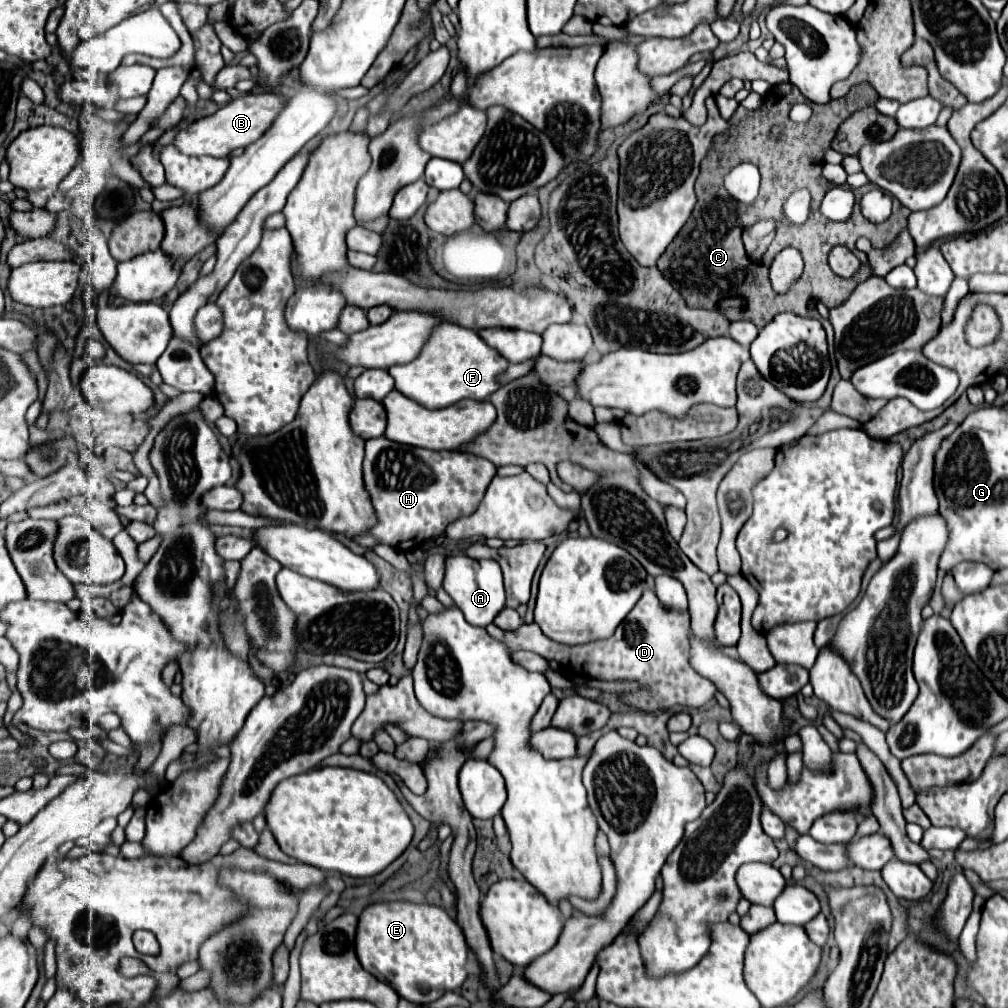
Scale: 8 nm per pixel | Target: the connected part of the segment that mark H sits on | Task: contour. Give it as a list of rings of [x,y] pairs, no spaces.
[[[385,436],[367,440],[363,478],[379,516],[379,524],[371,528],[369,534],[401,552],[441,536],[447,524],[475,512],[495,476],[495,470],[497,468],[489,460],[469,452],[413,448],[391,442]]]

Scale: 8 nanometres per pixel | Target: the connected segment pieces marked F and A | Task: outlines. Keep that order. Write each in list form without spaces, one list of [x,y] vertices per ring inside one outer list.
[[[439,324],[431,334],[431,340],[423,346],[423,352],[413,362],[391,366],[389,374],[395,380],[395,390],[399,390],[409,400],[425,408],[445,408],[463,398],[485,400],[495,390],[499,390],[499,376],[507,370],[509,362],[489,348],[475,330],[457,324]]]
[[[465,554],[447,556],[447,572],[445,572],[445,592],[453,598],[455,606],[465,614],[465,620],[473,626],[485,628],[493,622],[497,612],[505,608],[505,590],[503,590],[503,574],[495,560],[475,560]]]

